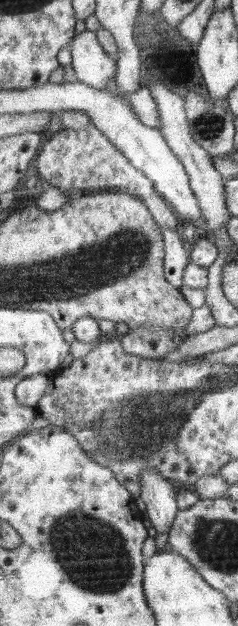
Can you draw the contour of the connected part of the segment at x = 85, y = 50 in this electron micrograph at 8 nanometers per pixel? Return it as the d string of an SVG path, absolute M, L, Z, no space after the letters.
M81 32L71 43L71 49L72 66L78 81L105 89L111 80L116 80L118 60L103 49L96 32Z

